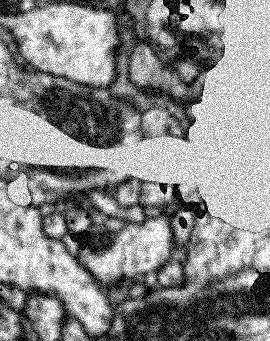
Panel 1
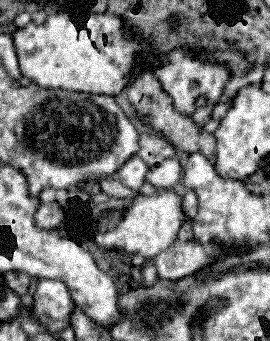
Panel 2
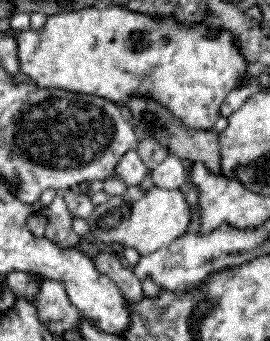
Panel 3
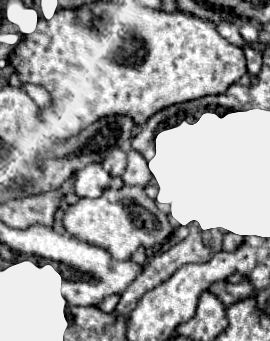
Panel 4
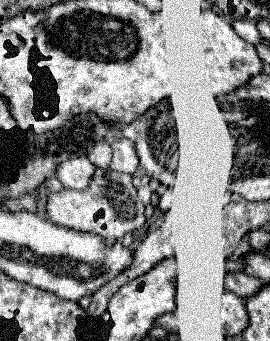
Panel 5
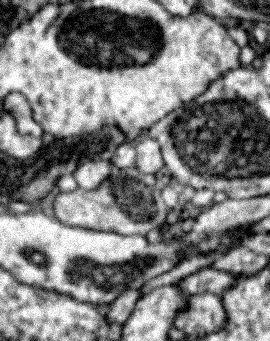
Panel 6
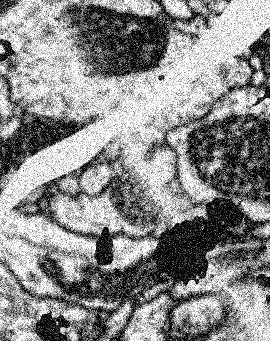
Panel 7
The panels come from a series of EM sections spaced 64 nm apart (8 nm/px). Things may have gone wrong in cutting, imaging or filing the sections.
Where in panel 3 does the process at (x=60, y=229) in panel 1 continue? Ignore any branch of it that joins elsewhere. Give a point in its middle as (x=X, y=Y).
(x=38, y=224)

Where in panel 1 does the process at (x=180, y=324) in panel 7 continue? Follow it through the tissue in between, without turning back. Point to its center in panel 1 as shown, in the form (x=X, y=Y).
(x=45, y=313)

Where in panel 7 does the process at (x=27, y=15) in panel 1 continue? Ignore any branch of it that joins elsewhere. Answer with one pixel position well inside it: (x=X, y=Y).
(x=109, y=65)

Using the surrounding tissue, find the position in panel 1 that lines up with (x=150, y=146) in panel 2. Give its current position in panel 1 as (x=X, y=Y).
(x=154, y=124)

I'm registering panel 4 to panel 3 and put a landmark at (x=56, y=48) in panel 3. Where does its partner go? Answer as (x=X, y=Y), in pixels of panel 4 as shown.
(x=208, y=55)

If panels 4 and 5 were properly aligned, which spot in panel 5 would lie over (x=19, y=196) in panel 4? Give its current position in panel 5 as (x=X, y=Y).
(x=6, y=188)

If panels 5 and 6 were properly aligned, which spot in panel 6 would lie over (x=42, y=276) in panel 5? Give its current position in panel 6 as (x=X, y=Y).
(x=57, y=277)

